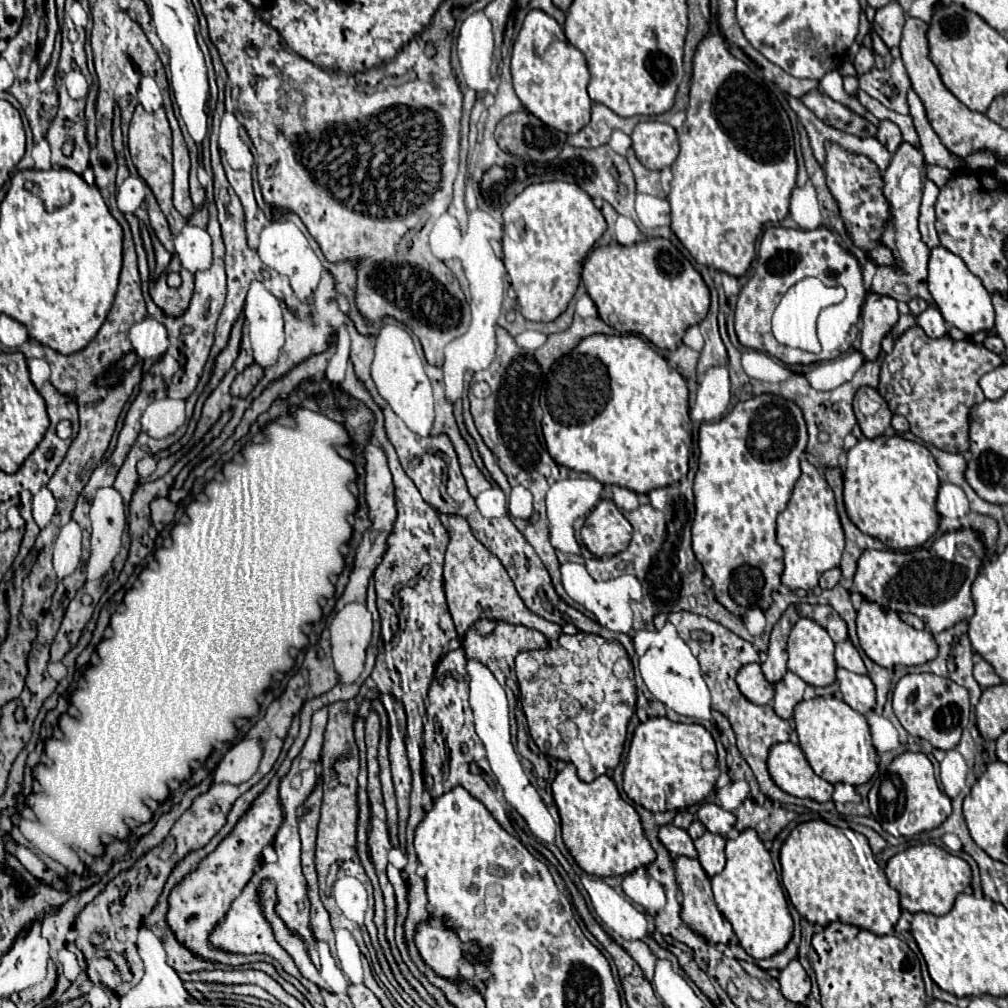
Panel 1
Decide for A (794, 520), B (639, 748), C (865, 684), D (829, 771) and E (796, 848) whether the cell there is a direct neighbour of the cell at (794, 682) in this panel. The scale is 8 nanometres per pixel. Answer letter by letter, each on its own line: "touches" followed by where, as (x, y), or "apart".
A: apart
B: apart
C: apart
D: touches (794, 708)
E: apart

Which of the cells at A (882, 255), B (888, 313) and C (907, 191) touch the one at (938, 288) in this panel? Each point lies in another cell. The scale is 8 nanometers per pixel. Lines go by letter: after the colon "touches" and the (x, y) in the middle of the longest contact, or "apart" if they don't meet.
A: apart
B: apart
C: touches (927, 282)

